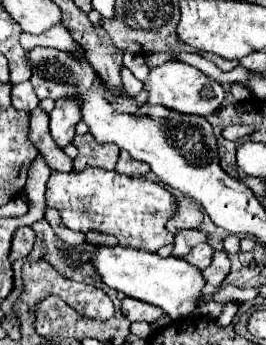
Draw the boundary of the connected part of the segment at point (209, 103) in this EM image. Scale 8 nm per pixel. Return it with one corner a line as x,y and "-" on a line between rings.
166,62
162,66
150,68
146,86
148,86
150,104
162,104
166,108
172,108
172,110
178,110
184,114
210,116
216,110
220,110
220,106
224,106
224,100
228,98
228,92
224,90
224,86
220,82
212,80
198,68
184,64
184,62

